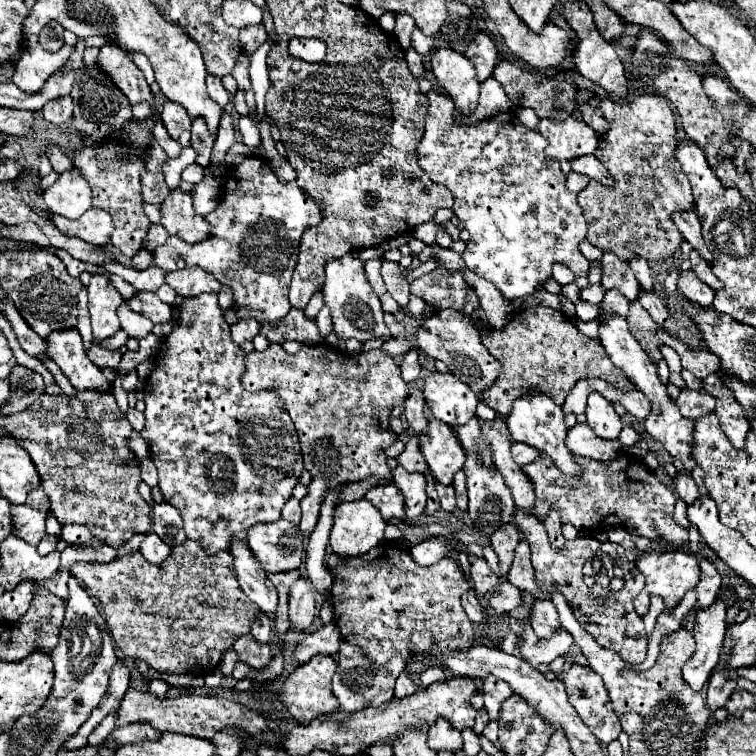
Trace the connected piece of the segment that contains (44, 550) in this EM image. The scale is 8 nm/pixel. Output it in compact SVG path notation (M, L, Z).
M46 534L46 536L44 536L44 538L42 538L38 544L37 549L39 554L41 556L48 555L50 552L52 552L52 550L54 550L54 548L56 548L58 540L60 540L60 538L58 538L58 536L54 536L54 534Z

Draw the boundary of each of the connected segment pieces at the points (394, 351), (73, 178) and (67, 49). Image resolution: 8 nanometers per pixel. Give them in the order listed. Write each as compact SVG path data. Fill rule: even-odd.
M442 310L430 318L426 318L426 322L422 324L422 328L416 332L416 338L408 336L408 338L392 338L390 342L386 342L382 346L382 350L396 358L396 356L402 356L406 354L412 346L418 346L420 350L424 350L428 356L436 358L436 360L442 360L448 370L452 374L456 374L464 384L468 384L478 396L488 390L496 378L500 376L500 362L496 358L492 358L492 354L486 350L486 346L482 344L480 340L480 334L478 330L474 328L472 324L472 318L466 316L466 314L456 314L454 310Z
M78 170L62 172L54 186L44 192L46 206L64 218L80 218L92 204L88 182Z
M36 44L24 50L22 58L18 60L12 82L24 92L37 92L46 82L46 78L52 74L52 70L58 70L60 66L66 64L72 52L74 52L74 46L68 46L68 44L54 54L42 50Z

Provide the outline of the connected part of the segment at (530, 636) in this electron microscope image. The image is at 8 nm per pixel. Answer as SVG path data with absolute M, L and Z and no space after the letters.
M530 617L526 618L526 622L520 652L524 660L528 660L532 666L544 668L544 664L550 664L558 656L568 654L568 650L574 646L574 638L570 632L556 630L550 638L538 638L532 630Z

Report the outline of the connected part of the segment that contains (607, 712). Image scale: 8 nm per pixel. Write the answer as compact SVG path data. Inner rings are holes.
M572 664L563 679L568 701L598 742L608 744L622 732L618 716L612 710L604 682L590 666Z

